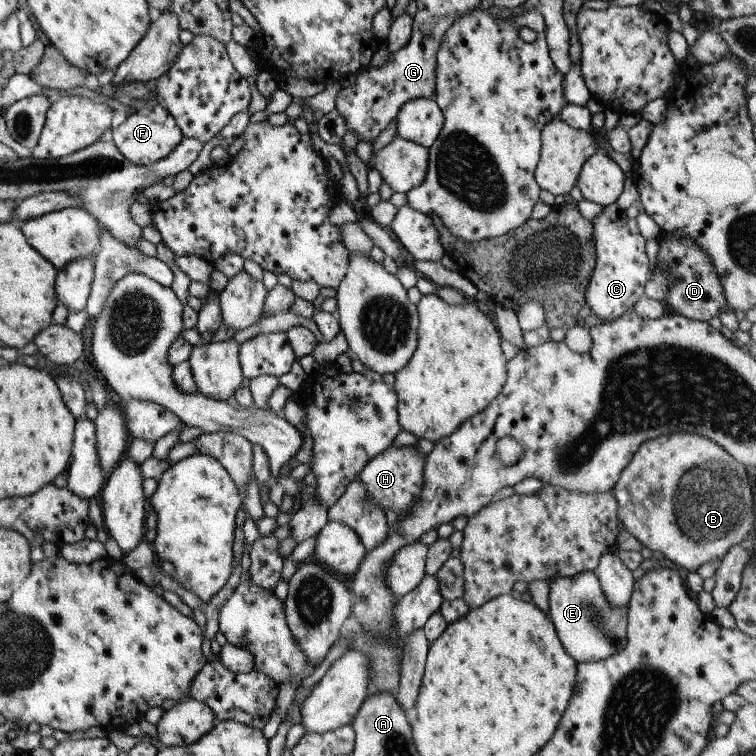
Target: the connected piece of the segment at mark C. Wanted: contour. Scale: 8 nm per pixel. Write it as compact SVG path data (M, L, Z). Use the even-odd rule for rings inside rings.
M613 203L605 205L602 211L597 213L595 218L592 218L592 237L596 257L588 285L584 290L584 302L594 314L591 320L596 322L599 320L603 322L614 321L627 310L632 310L634 304L643 295L643 286L645 286L645 282L650 276L649 268L647 267L647 256L643 251L643 245L646 240L638 231L636 219L628 218L625 215L625 211Z

